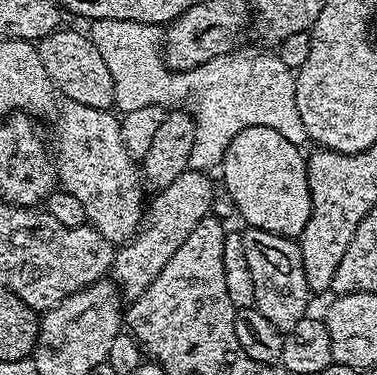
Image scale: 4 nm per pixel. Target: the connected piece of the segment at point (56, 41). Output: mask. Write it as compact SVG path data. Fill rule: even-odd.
M61 27L36 42L36 46L39 59L43 59L43 67L47 67L47 75L55 83L55 87L63 91L63 95L67 95L67 99L75 99L75 103L83 103L96 109L114 108L115 87L111 71L107 71L103 55L99 55L99 51L84 32L76 33L73 29Z

